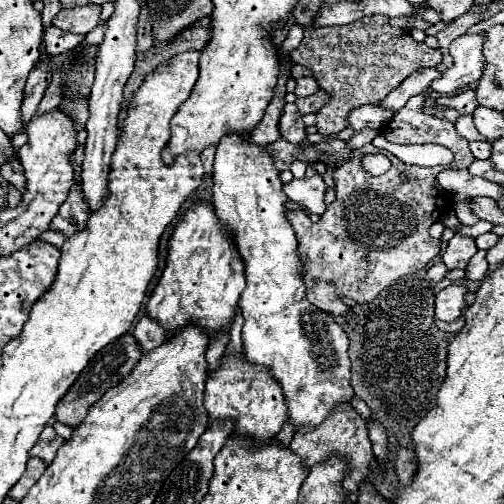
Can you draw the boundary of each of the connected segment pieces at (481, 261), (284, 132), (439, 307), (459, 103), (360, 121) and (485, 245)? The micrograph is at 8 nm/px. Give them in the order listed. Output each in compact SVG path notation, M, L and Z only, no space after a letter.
M477 252L471 260L469 260L469 264L467 264L467 278L469 280L483 280L483 276L487 274L487 260L485 260L485 254L487 252Z
M285 104L283 114L279 118L279 132L287 142L299 144L305 140L305 124L301 120L301 114L297 112L295 104Z
M451 284L435 294L435 318L451 322L461 316L465 308L465 296L467 288L463 284Z
M463 90L457 96L451 98L443 98L443 104L457 110L459 114L471 114L477 108L477 100L475 100L475 90Z
M361 106L349 112L349 126L353 130L363 130L363 128L381 130L391 118L393 118L393 112L383 110L381 106Z
M485 232L485 234L481 234L481 236L475 238L475 244L477 244L479 250L489 250L489 248L493 248L497 242L499 242L499 236L495 236L493 232Z

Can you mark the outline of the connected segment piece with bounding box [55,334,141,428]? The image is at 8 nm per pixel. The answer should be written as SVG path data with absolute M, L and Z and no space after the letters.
M125 334L121 338L117 338L115 342L107 344L103 350L99 350L91 362L85 366L85 370L81 372L81 376L77 378L77 382L69 388L69 392L57 402L57 412L55 412L55 420L69 426L69 428L77 428L81 424L81 420L87 416L89 408L113 386L117 386L121 380L125 380L135 364L139 362L141 358L141 350L135 342L135 338L131 334Z

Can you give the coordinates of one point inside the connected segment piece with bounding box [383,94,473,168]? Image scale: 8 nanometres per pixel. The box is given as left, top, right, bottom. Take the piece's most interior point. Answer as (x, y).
(411, 125)

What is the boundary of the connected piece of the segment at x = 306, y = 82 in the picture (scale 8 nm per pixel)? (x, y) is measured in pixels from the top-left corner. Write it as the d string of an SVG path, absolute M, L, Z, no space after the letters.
M297 78L295 82L297 82L297 88L295 88L297 96L309 96L319 90L319 84L313 78Z

